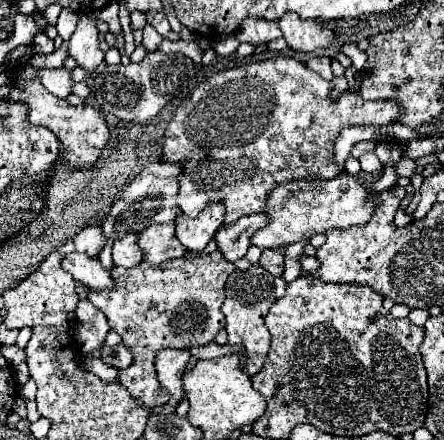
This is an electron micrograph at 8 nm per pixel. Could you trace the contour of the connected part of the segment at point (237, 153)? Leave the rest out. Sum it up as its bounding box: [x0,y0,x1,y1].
[162,57,402,221]

